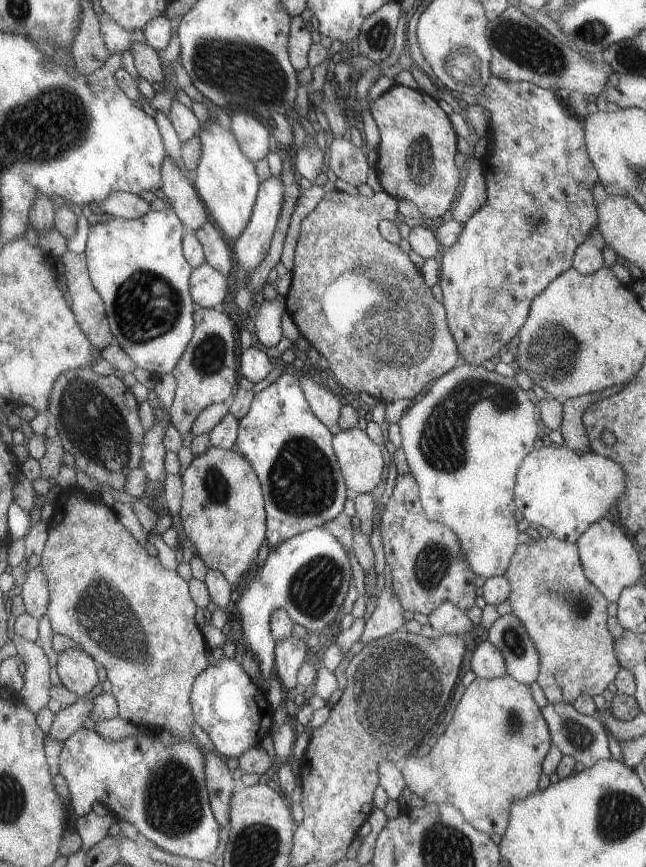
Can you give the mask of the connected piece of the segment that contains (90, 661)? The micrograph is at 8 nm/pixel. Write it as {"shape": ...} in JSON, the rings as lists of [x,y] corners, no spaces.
{"shape":[[[70,648],[60,653],[57,672],[61,684],[78,694],[81,699],[87,696],[99,682],[97,661],[83,648]]]}

